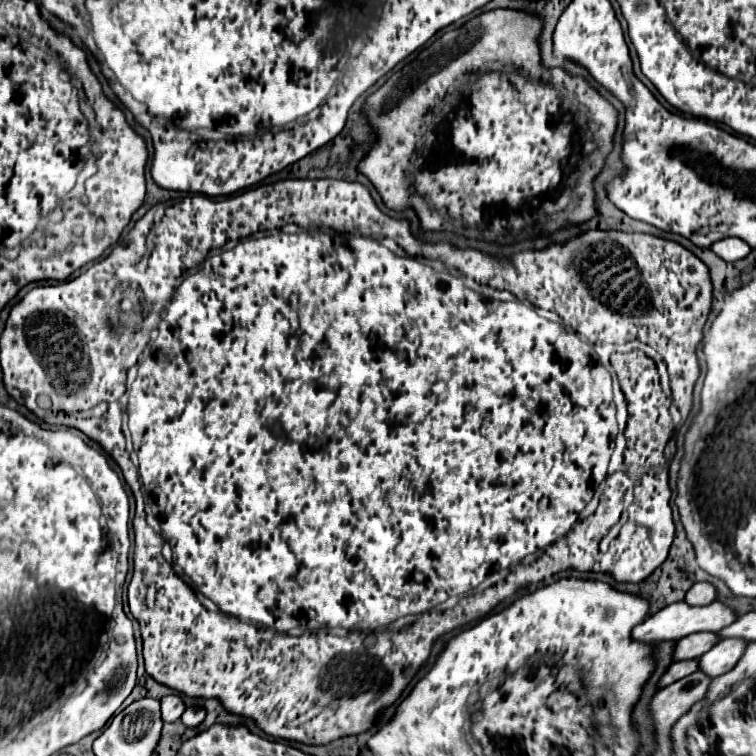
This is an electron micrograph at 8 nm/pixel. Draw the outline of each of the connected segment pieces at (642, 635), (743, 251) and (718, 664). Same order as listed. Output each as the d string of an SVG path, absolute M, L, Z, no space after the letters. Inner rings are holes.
M680 602L680 604L670 604L668 608L652 614L646 618L646 622L638 624L634 630L632 630L632 638L634 640L642 640L642 642L662 642L662 640L680 640L688 634L694 634L694 632L718 632L720 628L726 628L728 624L732 624L732 620L736 620L736 612L722 604L722 602L712 602L708 606L690 606L686 602Z
M724 238L724 240L714 242L710 248L726 262L736 262L750 254L750 246L744 244L744 240L740 238Z
M740 638L720 640L712 650L702 654L700 670L708 676L722 676L724 672L736 666L736 660L740 660L740 654L744 654L744 648L748 644L750 640L740 640Z

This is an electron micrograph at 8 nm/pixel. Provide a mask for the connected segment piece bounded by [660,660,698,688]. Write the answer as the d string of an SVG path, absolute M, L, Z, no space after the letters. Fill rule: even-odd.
M682 660L682 662L674 662L674 664L668 668L668 672L662 676L660 688L668 686L668 684L672 684L672 682L676 682L676 680L680 680L680 678L684 678L684 676L696 672L696 670L698 670L698 660L686 660L686 662Z

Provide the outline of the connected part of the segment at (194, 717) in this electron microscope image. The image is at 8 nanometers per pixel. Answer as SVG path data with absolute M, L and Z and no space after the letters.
M186 708L186 712L182 714L182 722L190 728L196 728L198 724L204 722L204 716L206 716L206 710L204 708Z

